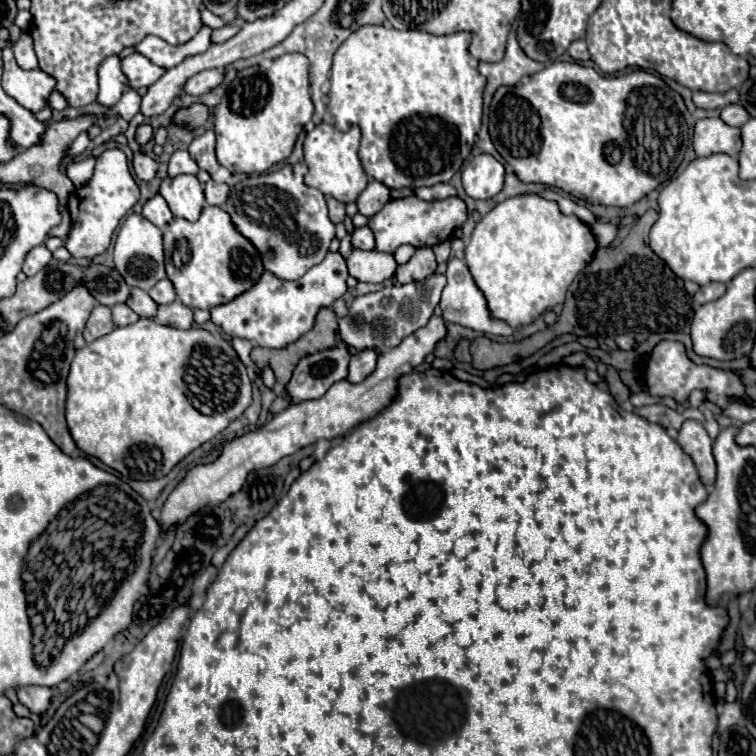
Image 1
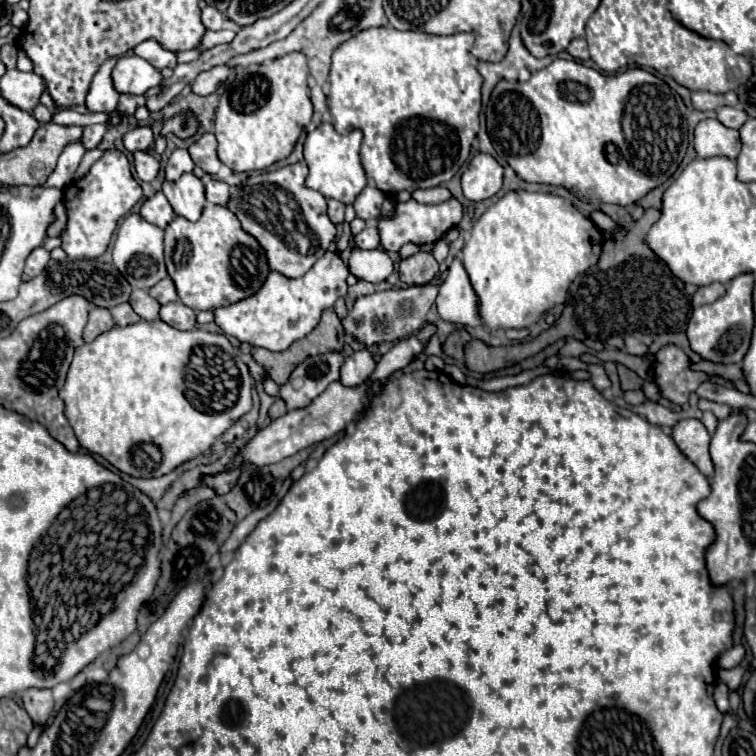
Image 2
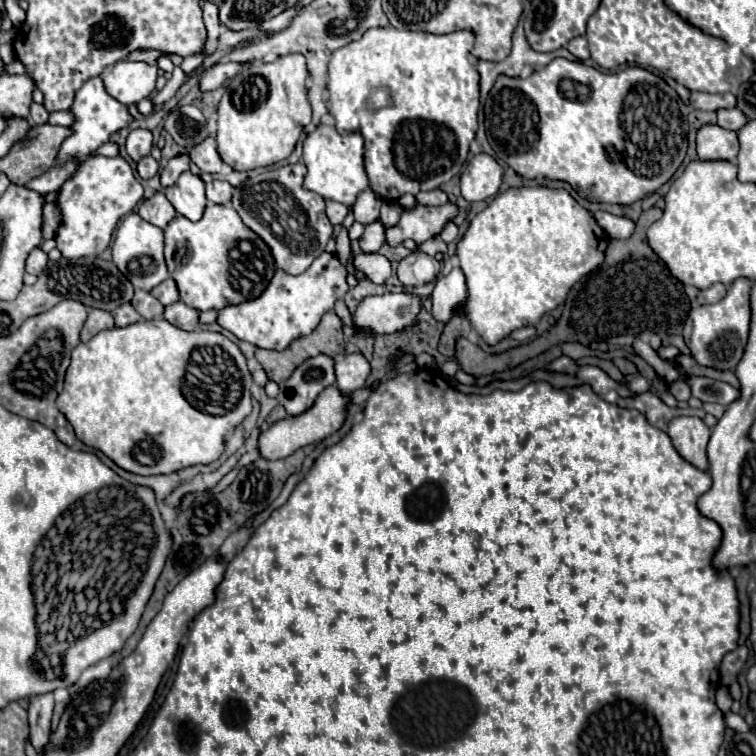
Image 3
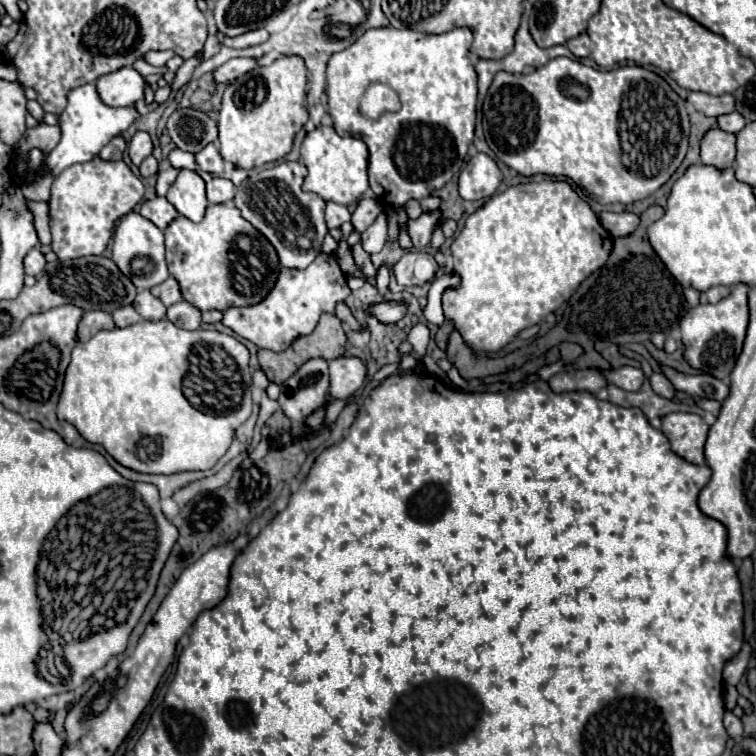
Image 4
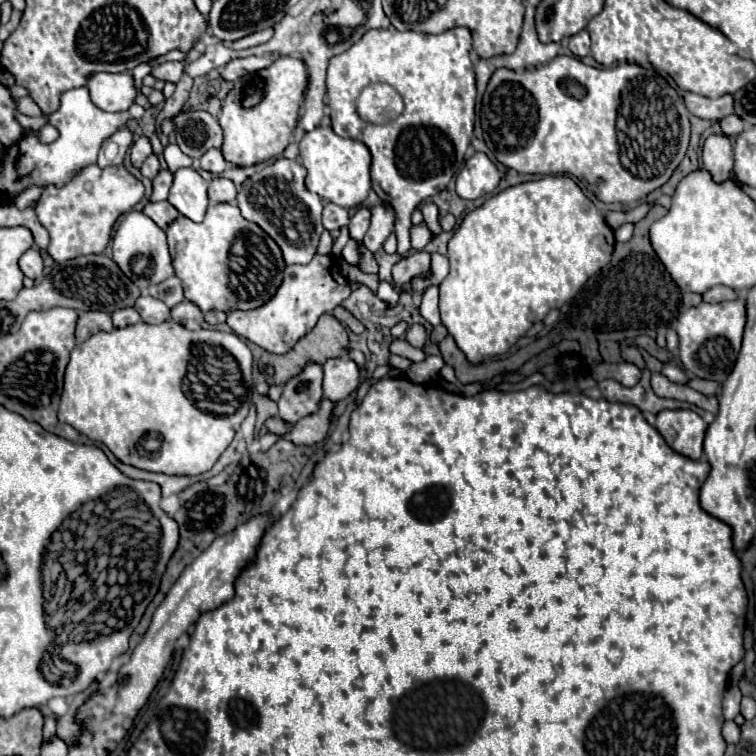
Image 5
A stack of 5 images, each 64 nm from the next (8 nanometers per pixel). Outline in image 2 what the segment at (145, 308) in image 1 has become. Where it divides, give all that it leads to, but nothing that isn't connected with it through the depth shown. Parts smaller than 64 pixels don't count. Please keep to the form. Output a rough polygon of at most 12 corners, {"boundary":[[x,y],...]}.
{"boundary":[[132,290],[130,306],[144,320],[156,320],[160,304],[146,290]]}

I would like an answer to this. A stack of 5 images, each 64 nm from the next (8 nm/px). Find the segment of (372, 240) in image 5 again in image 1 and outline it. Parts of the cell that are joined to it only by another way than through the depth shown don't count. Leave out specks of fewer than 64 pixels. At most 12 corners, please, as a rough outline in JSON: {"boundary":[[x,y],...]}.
{"boundary":[[368,226],[356,228],[352,246],[374,250],[374,234]]}

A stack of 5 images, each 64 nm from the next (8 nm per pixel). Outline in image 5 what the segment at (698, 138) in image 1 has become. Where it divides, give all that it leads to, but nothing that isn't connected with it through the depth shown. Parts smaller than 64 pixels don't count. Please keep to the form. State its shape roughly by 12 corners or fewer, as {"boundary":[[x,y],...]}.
{"boundary":[[708,136],[702,166],[716,178],[728,178],[734,164],[732,140]]}

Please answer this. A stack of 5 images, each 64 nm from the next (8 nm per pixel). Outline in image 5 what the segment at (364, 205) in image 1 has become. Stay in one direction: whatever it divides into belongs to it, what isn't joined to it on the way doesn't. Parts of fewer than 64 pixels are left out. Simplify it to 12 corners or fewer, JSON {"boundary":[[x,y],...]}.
{"boundary":[[360,206],[350,218],[350,236],[364,238],[370,226],[370,208]]}

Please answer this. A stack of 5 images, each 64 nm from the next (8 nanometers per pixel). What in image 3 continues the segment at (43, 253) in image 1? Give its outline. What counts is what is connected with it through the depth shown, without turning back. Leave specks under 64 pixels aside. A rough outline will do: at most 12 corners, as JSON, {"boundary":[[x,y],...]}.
{"boundary":[[34,248],[26,260],[26,272],[38,276],[46,268],[48,254]]}

